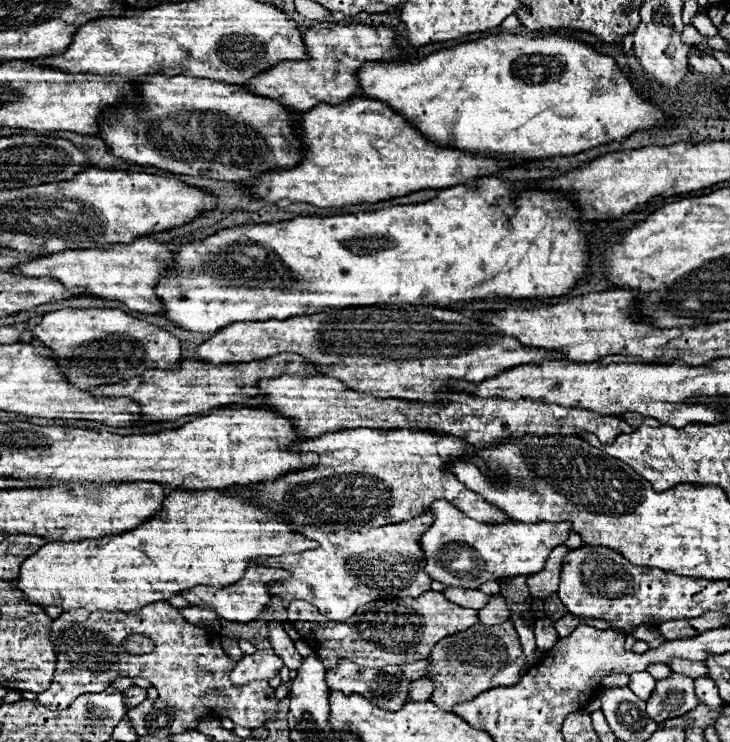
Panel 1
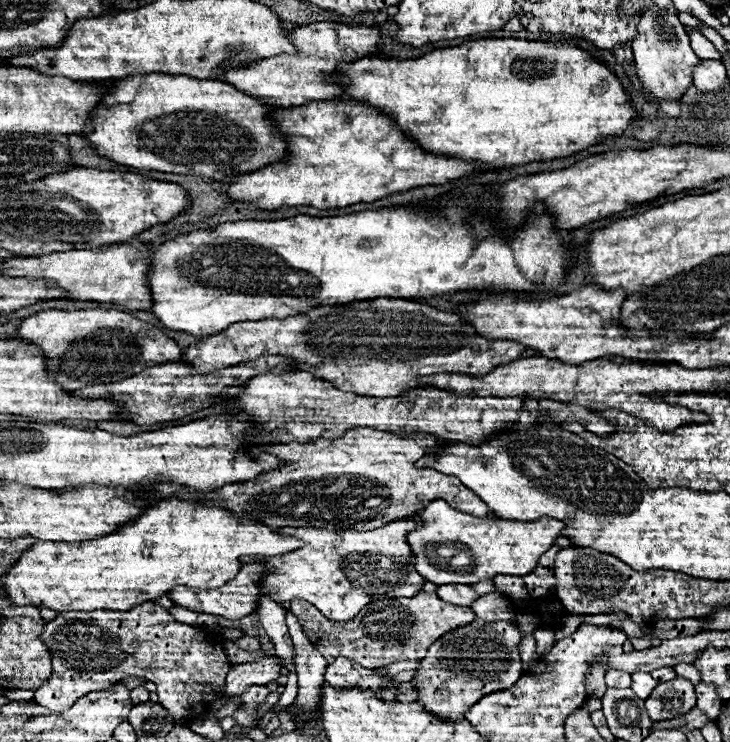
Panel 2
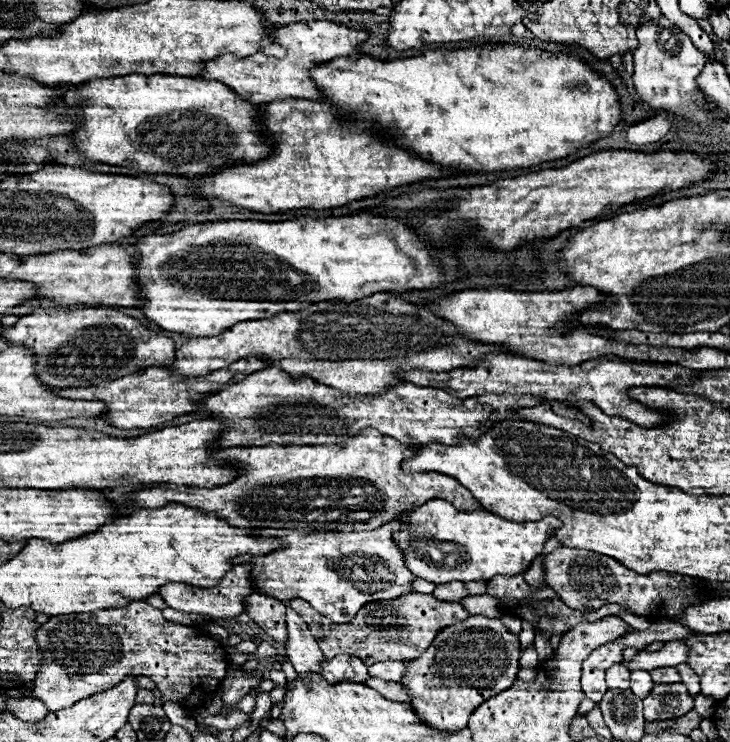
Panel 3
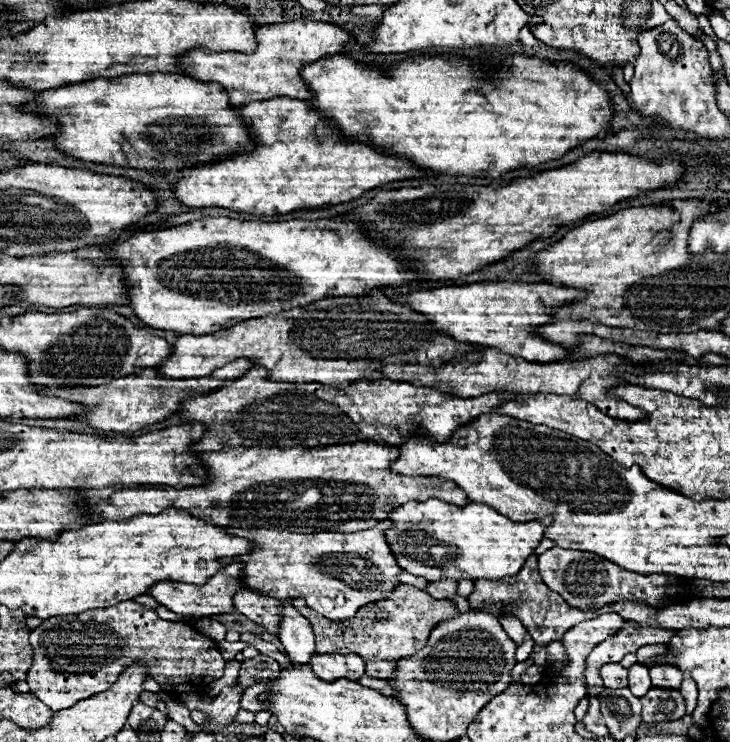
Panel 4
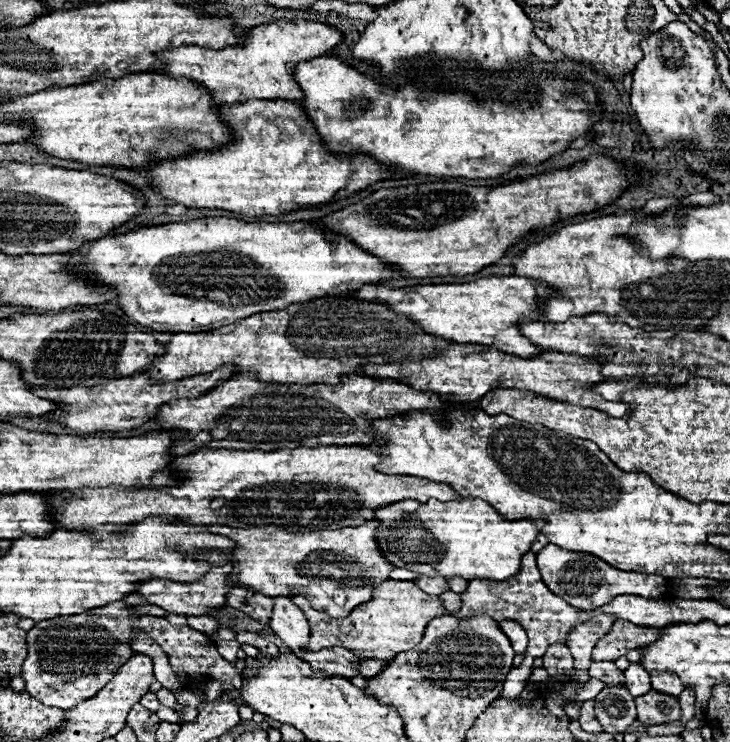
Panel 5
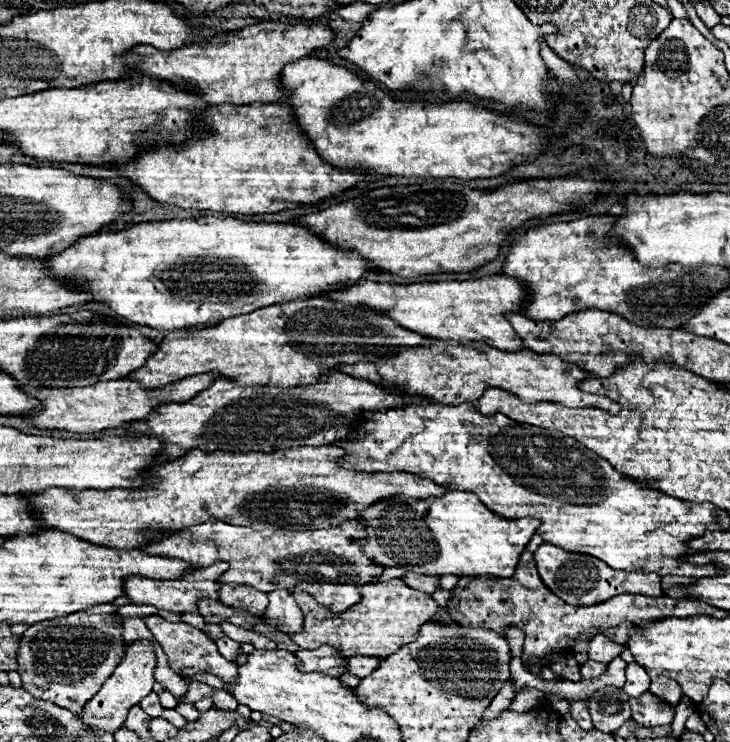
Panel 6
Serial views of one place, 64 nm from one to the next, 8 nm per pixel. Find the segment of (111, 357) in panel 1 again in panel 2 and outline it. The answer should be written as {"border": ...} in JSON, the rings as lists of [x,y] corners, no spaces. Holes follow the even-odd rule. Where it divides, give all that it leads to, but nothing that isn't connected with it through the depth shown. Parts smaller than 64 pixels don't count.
{"border":[[[44,310],[22,320],[18,338],[44,350],[48,374],[70,392],[86,388],[86,384],[118,382],[150,366],[178,362],[182,358],[176,340],[120,310]]]}

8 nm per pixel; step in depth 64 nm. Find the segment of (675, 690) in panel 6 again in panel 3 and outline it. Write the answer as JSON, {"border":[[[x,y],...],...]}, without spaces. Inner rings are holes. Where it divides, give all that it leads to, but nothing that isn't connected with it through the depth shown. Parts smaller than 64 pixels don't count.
{"border":[[[656,668],[652,674],[652,680],[656,684],[670,684],[670,682],[680,682],[680,674],[676,668]]]}

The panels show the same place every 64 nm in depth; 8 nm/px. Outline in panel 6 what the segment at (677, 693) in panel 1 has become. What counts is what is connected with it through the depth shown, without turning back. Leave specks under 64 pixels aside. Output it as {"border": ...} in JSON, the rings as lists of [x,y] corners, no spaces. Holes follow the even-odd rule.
{"border":[[[646,692],[638,698],[630,698],[632,720],[642,726],[664,726],[674,720],[674,708],[662,698]]]}

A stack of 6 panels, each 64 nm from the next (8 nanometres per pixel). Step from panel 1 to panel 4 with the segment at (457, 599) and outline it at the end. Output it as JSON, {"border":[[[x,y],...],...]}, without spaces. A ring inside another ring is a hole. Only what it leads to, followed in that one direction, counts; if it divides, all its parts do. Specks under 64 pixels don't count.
{"border":[[[440,580],[440,582],[430,582],[428,594],[432,594],[438,600],[448,600],[458,596],[458,582],[456,580]]]}

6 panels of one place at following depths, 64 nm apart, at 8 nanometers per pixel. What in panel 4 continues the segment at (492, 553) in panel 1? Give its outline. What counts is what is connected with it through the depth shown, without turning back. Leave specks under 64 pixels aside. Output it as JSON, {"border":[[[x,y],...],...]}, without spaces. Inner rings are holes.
{"border":[[[430,498],[426,502],[408,502],[402,508],[396,508],[390,514],[390,520],[394,528],[386,530],[386,540],[398,564],[406,572],[414,576],[422,576],[428,582],[430,580],[480,580],[480,578],[498,580],[502,576],[512,576],[534,554],[540,540],[544,538],[546,528],[554,522],[552,516],[546,516],[534,522],[512,522],[506,516],[500,516],[498,512],[488,508],[486,504],[470,502],[468,506],[458,508],[454,504],[442,502],[436,498]]]}

